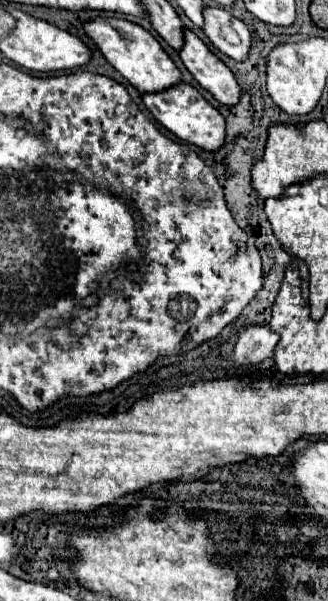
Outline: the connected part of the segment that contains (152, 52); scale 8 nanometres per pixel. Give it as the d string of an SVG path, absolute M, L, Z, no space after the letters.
M96 17L90 21L84 21L84 33L96 43L100 53L106 57L106 61L122 73L124 79L128 79L130 85L134 85L140 93L150 91L164 91L178 81L182 81L180 71L172 63L172 59L166 55L166 51L160 47L160 43L140 25L130 23L126 19L118 17Z

